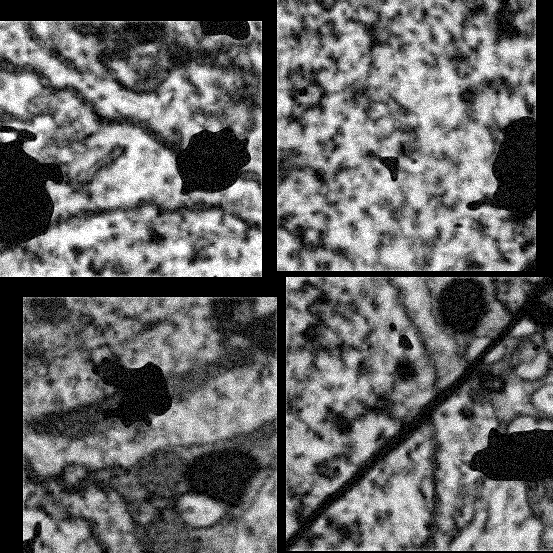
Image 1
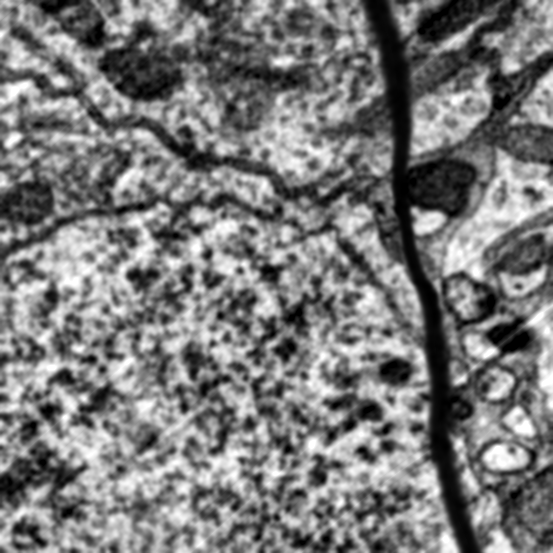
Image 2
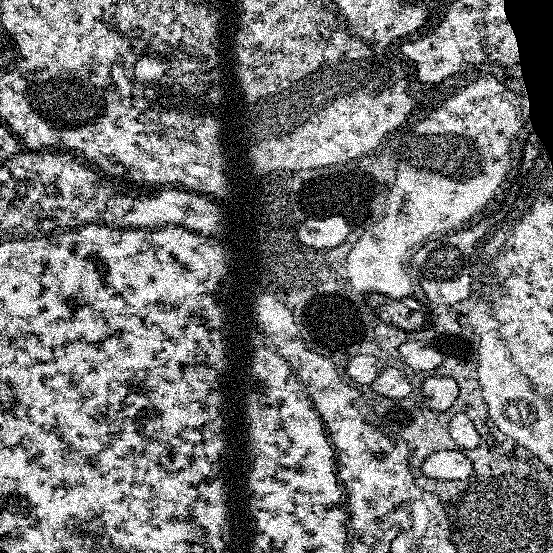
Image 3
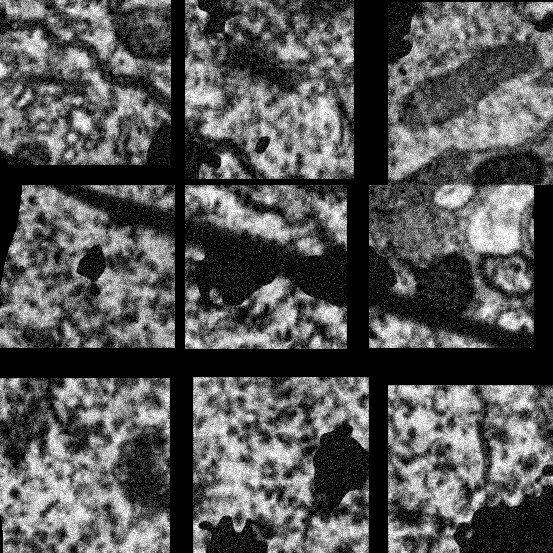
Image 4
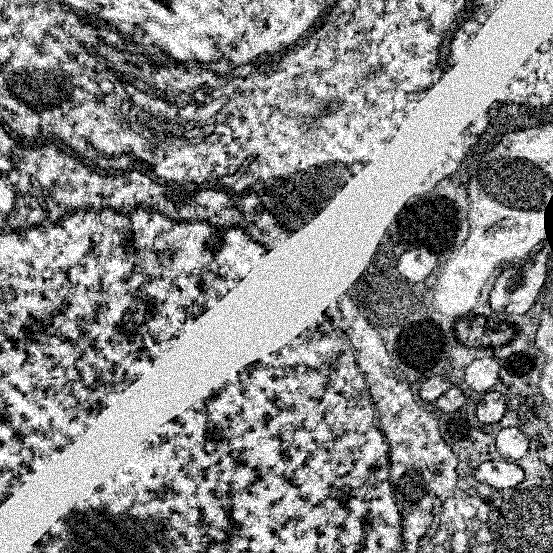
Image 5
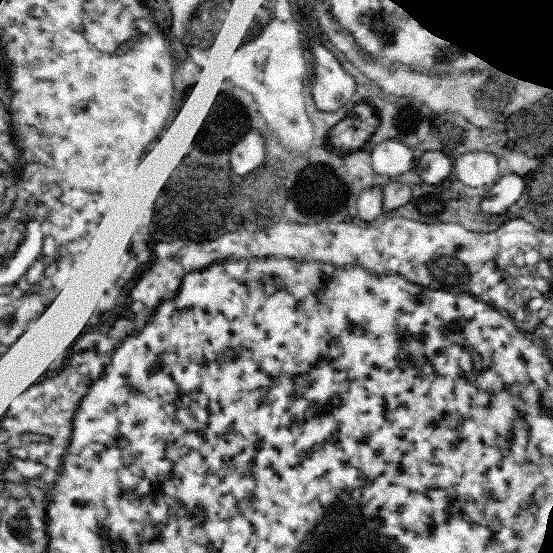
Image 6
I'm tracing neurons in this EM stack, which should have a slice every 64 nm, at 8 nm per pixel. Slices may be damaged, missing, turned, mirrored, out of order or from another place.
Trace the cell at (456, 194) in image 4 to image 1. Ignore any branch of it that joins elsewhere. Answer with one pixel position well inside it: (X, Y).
(199, 511)

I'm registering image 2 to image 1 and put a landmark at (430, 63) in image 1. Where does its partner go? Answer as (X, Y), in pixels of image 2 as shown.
(165, 361)

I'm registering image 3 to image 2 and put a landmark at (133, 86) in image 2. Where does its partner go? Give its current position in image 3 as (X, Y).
(55, 112)

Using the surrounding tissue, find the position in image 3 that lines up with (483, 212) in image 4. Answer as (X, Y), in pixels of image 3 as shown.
(366, 255)

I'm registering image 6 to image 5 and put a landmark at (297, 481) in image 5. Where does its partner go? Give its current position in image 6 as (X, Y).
(377, 370)

